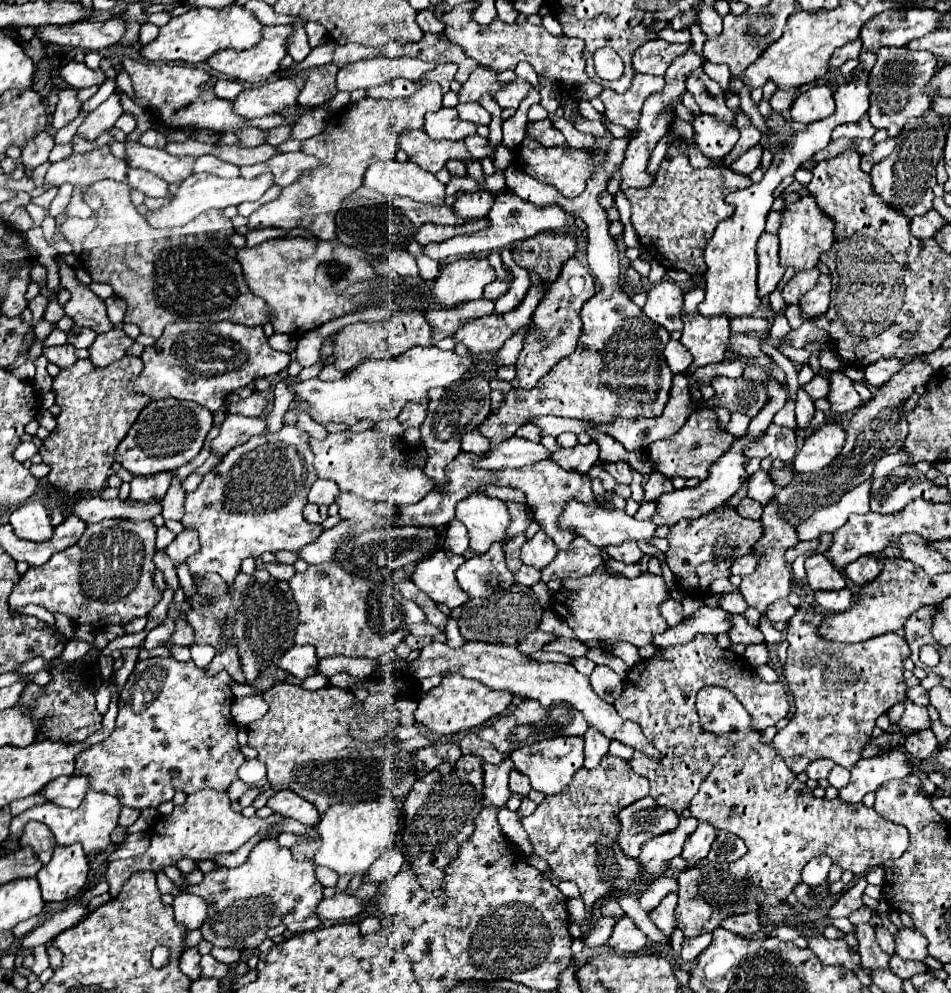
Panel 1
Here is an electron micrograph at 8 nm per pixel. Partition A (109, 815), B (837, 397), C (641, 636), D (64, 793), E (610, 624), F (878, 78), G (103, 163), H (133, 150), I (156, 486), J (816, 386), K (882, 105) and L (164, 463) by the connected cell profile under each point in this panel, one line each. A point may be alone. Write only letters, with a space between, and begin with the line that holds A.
A
B
C E
D
F K
G
H
I
J
L

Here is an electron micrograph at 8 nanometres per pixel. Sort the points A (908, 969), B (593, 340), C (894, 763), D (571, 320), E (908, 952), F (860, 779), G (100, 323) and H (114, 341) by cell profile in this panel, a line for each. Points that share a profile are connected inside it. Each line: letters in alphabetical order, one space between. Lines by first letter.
A
B
C F
D
E
G
H

